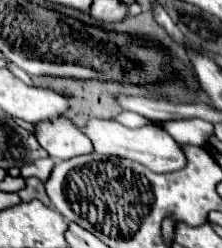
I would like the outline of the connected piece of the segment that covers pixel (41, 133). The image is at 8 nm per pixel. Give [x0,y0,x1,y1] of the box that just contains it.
[35,116,93,160]

